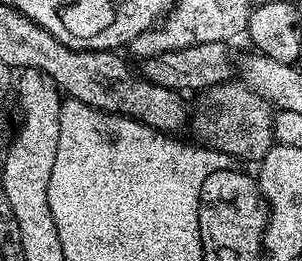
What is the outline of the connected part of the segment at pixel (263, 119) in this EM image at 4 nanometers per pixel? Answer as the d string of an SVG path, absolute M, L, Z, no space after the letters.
M235 82L220 83L202 92L199 115L192 120L191 127L194 127L195 135L199 138L196 140L200 144L210 147L212 151L223 151L232 160L248 159L255 165L276 142L275 115L271 104L247 86L246 82Z

